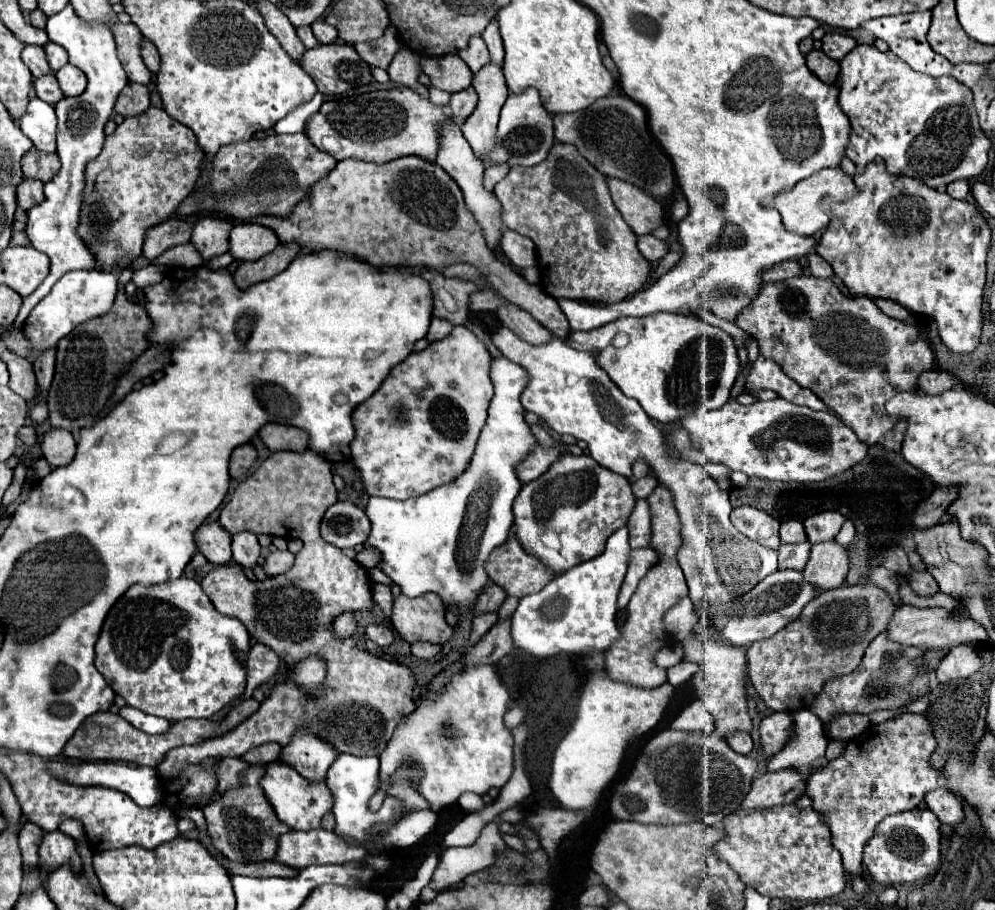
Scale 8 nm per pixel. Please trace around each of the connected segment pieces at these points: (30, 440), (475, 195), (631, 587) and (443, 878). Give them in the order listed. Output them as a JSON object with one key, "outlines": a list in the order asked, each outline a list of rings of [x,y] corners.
{"outlines":[[[[22,426],[22,428],[18,430],[18,438],[20,438],[26,446],[32,446],[32,444],[38,442],[38,434],[36,434],[36,430],[34,430],[32,426]]],[[[448,122],[444,128],[442,128],[442,142],[440,142],[440,152],[438,152],[438,158],[436,158],[436,164],[442,166],[448,176],[460,186],[462,194],[464,194],[464,202],[466,202],[466,208],[474,214],[476,222],[480,224],[482,228],[482,234],[484,234],[484,240],[488,244],[488,248],[496,250],[498,244],[500,244],[500,238],[504,234],[504,224],[502,224],[502,208],[500,208],[500,202],[496,200],[496,196],[492,192],[488,192],[484,188],[484,164],[474,156],[474,152],[470,150],[470,146],[466,144],[466,138],[462,136],[460,128],[452,122]]],[[[652,548],[632,549],[630,553],[630,566],[624,578],[624,584],[618,594],[618,610],[624,610],[628,606],[630,596],[634,594],[640,578],[658,562],[658,554]]],[[[486,824],[478,842],[468,848],[446,848],[440,856],[440,864],[432,876],[434,888],[438,892],[452,888],[462,882],[468,874],[484,870],[494,862],[494,852],[502,850],[504,840],[498,832],[498,826]]]]}

